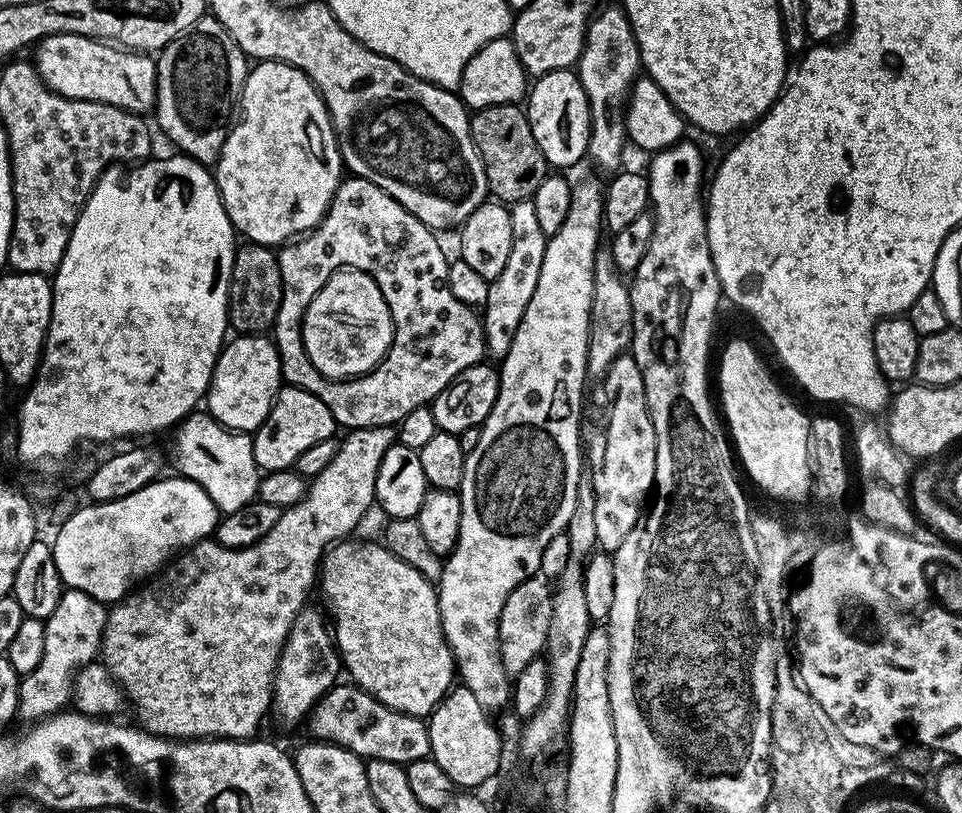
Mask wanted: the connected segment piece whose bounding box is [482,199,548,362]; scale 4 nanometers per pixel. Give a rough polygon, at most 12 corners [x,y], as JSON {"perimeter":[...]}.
{"perimeter":[[511,205],[510,258],[489,283],[484,347],[502,362],[538,286],[548,237]]}

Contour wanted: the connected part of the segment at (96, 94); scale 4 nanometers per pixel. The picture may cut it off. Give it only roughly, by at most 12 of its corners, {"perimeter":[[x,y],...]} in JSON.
{"perimeter":[[73,32],[35,45],[36,72],[71,100],[148,114],[156,60]]}

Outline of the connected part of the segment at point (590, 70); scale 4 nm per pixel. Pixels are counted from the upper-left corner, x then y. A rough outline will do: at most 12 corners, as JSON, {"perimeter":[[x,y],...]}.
{"perimeter":[[601,7],[578,61],[587,159],[612,174],[642,72],[623,7]]}

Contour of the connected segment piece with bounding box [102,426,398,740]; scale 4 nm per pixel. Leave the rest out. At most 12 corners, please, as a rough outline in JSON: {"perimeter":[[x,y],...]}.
{"perimeter":[[353,428],[245,548],[199,540],[102,660],[177,740],[255,737],[324,553],[376,504]]}

